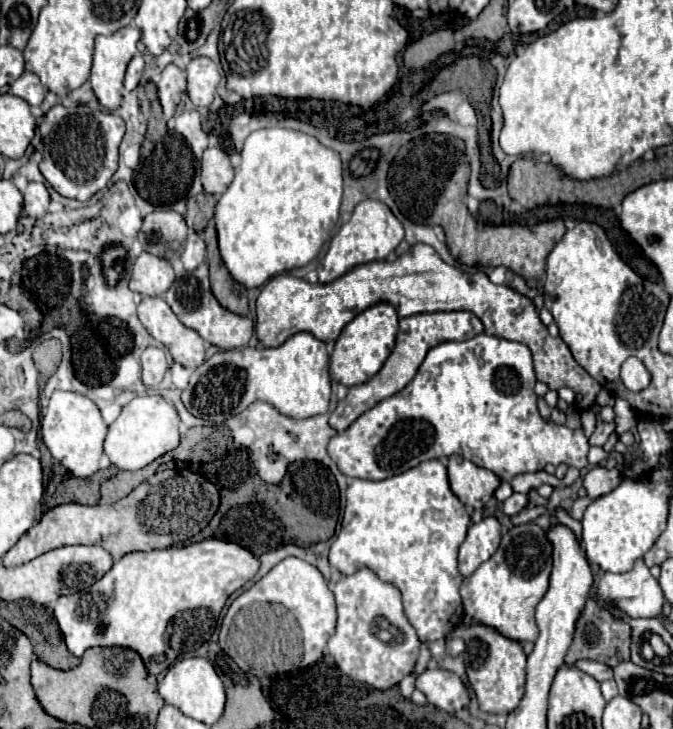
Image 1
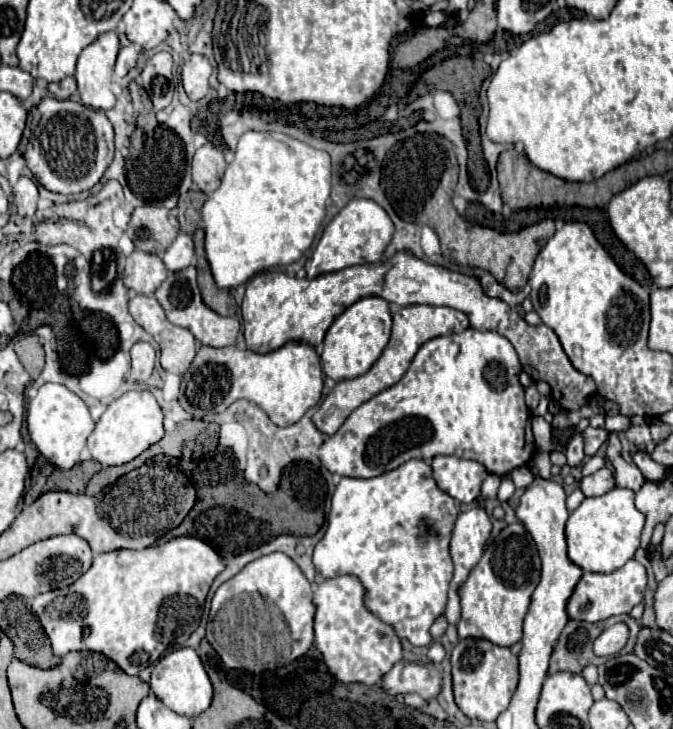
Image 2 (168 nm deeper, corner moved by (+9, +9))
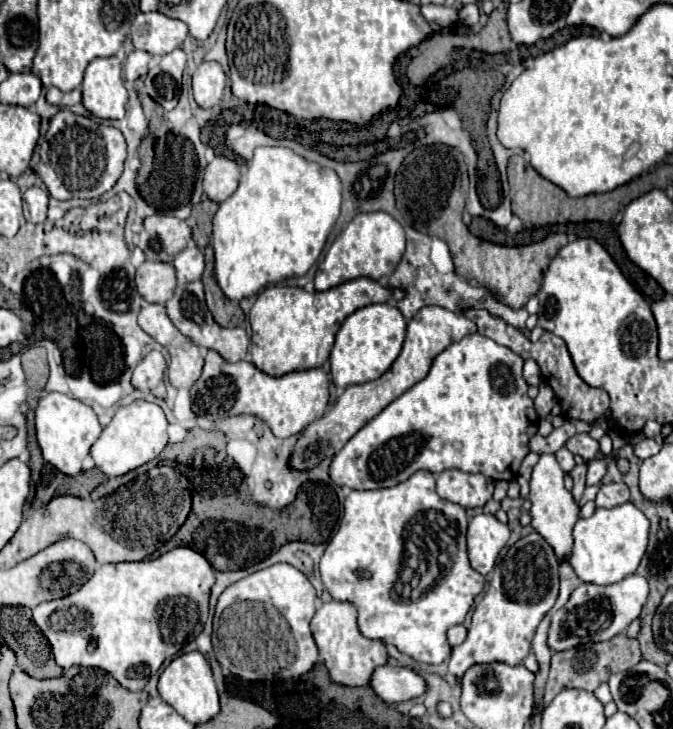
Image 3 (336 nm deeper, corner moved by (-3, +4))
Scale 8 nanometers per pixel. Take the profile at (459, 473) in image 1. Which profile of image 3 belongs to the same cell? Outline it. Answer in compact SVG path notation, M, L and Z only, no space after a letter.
M452 468L436 474L436 490L444 500L456 502L464 508L476 508L492 498L494 480Z

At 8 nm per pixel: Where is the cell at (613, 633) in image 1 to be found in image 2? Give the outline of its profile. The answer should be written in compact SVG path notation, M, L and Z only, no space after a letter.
M616 615L616 617L604 619L600 623L568 621L568 625L564 627L564 631L552 651L548 675L554 675L558 671L582 673L582 669L586 665L600 665L602 659L594 655L592 643L604 629L608 629L614 623L626 623L630 627L630 639L628 639L628 645L624 647L624 653L632 653L640 625L630 615Z

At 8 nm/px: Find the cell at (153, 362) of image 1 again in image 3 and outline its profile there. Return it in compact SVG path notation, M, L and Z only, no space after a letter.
M152 350L134 368L134 376L132 376L134 388L156 388L164 378L164 370L166 370L164 356L158 350Z

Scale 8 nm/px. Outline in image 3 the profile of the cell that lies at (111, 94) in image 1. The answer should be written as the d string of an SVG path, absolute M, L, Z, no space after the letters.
M118 56L94 58L82 82L82 104L98 118L120 120L126 114L128 92L122 80L122 62Z

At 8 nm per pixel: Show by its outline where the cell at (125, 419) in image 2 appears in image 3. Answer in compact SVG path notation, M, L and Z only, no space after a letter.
M134 400L132 404L118 408L112 422L102 430L100 438L94 442L94 446L90 450L90 454L96 462L96 468L100 472L104 472L106 476L122 476L122 474L150 462L168 444L166 428L168 428L168 420L166 420L164 410L158 404L146 402L146 400Z

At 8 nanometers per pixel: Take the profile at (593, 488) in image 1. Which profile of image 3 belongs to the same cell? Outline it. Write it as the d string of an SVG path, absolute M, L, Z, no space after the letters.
M610 482L600 486L600 492L594 502L598 508L614 508L618 504L628 502L628 498L630 498L630 490L624 482Z

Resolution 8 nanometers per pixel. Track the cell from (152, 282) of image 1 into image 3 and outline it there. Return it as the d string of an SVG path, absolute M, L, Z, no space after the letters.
M146 260L136 270L136 288L144 300L166 304L172 298L174 288L176 288L174 266L166 262Z

